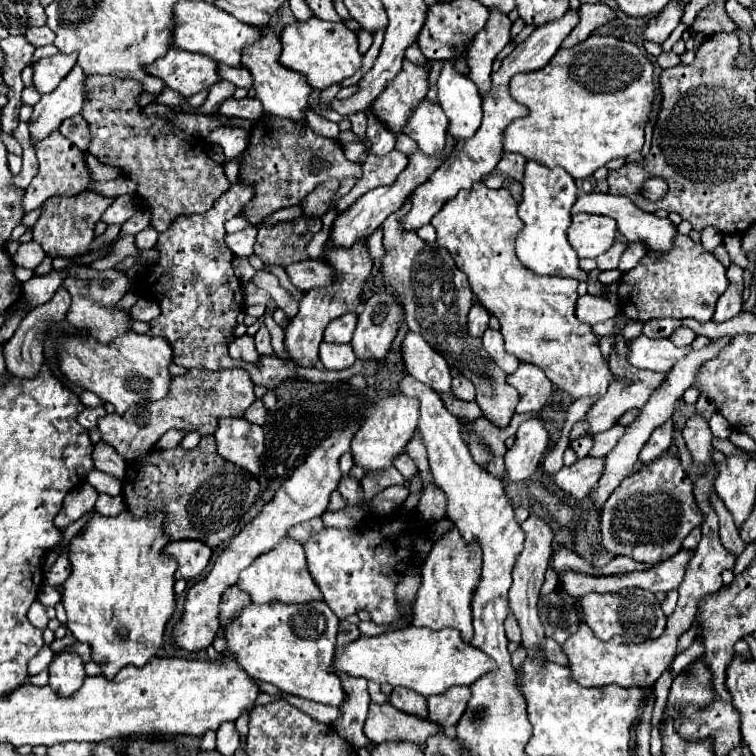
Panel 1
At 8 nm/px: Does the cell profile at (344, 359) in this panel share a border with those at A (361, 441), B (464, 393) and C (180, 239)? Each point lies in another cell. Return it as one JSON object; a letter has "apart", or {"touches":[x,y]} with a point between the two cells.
{"A":"apart","B":"apart","C":{"touches":[341,369]}}

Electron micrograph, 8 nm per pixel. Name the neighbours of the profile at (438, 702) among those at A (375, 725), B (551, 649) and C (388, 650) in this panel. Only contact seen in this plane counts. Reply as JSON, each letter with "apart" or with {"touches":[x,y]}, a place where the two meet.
{"A":{"touches":[434,721]},"B":"apart","C":{"touches":[447,690]}}

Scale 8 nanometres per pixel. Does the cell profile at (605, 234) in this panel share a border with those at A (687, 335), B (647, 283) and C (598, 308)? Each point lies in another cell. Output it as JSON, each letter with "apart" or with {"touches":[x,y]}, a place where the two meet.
{"A":"apart","B":"apart","C":"apart"}

